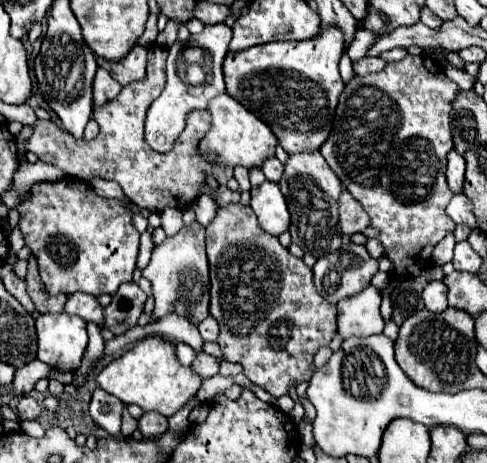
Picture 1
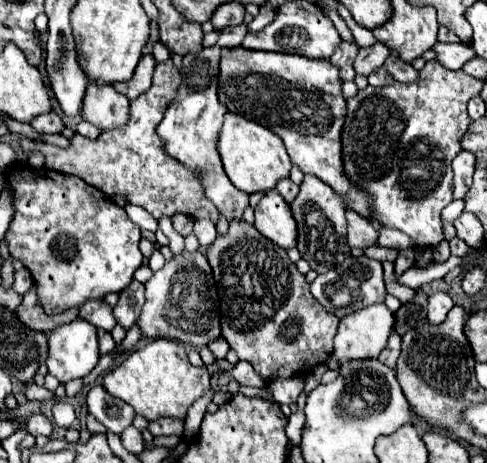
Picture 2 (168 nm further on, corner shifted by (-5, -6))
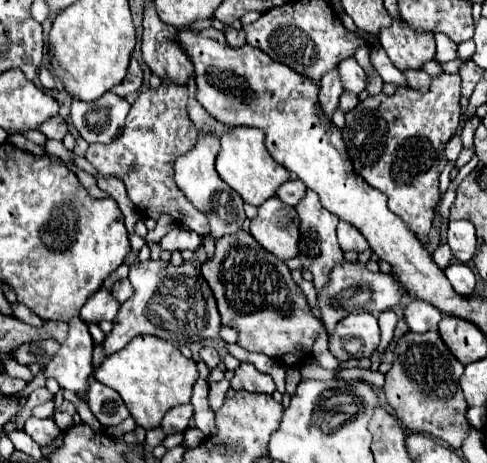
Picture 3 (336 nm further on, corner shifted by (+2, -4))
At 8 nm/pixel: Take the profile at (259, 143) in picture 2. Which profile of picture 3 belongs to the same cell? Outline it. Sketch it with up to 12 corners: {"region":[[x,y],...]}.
{"region":[[230,126],[220,178],[252,206],[274,196],[288,170],[264,132]]}

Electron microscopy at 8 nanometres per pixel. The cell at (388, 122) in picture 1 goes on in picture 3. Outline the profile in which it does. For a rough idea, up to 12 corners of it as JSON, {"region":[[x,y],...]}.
{"region":[[460,76],[346,112],[342,138],[414,234],[440,202]]}

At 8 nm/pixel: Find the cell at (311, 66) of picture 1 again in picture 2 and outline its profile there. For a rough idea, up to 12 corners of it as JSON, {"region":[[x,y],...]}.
{"region":[[223,48],[219,100],[371,220],[329,60]]}

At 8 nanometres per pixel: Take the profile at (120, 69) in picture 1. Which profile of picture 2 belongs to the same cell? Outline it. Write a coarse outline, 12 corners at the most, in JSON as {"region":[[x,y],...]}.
{"region":[[143,56],[131,80],[113,88],[129,100],[147,92],[155,68],[153,56]]}

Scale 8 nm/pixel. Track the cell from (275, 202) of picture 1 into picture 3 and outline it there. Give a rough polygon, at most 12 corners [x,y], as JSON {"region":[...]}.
{"region":[[276,196],[250,234],[282,260],[298,254],[298,214]]}

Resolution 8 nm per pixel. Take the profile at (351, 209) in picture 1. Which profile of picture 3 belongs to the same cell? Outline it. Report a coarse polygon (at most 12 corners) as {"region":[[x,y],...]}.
{"region":[[348,222],[338,224],[340,248],[364,252],[366,238]]}

